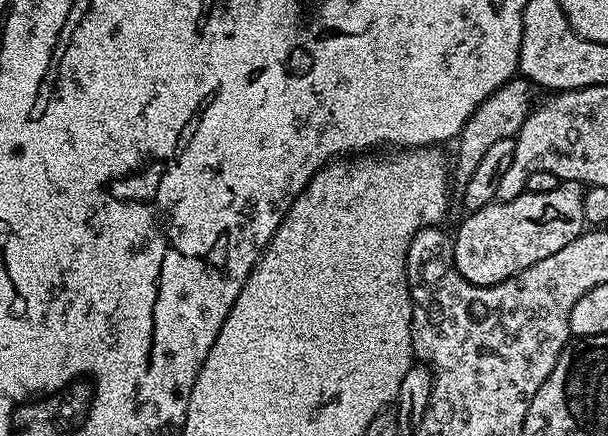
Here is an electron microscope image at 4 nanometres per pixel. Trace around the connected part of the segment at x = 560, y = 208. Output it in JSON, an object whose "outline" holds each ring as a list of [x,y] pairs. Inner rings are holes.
{"outline":[[[565,178],[550,193],[533,191],[514,197],[509,203],[494,201],[482,209],[465,214],[460,228],[454,231],[454,265],[466,281],[479,287],[493,287],[512,275],[546,261],[558,249],[570,245],[586,230],[582,201],[585,184]]]}

